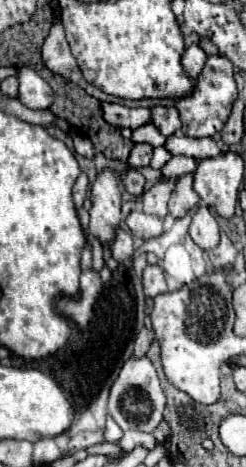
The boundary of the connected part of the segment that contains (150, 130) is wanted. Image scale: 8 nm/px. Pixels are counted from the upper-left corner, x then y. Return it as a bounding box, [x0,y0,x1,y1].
[133,124,165,146]

